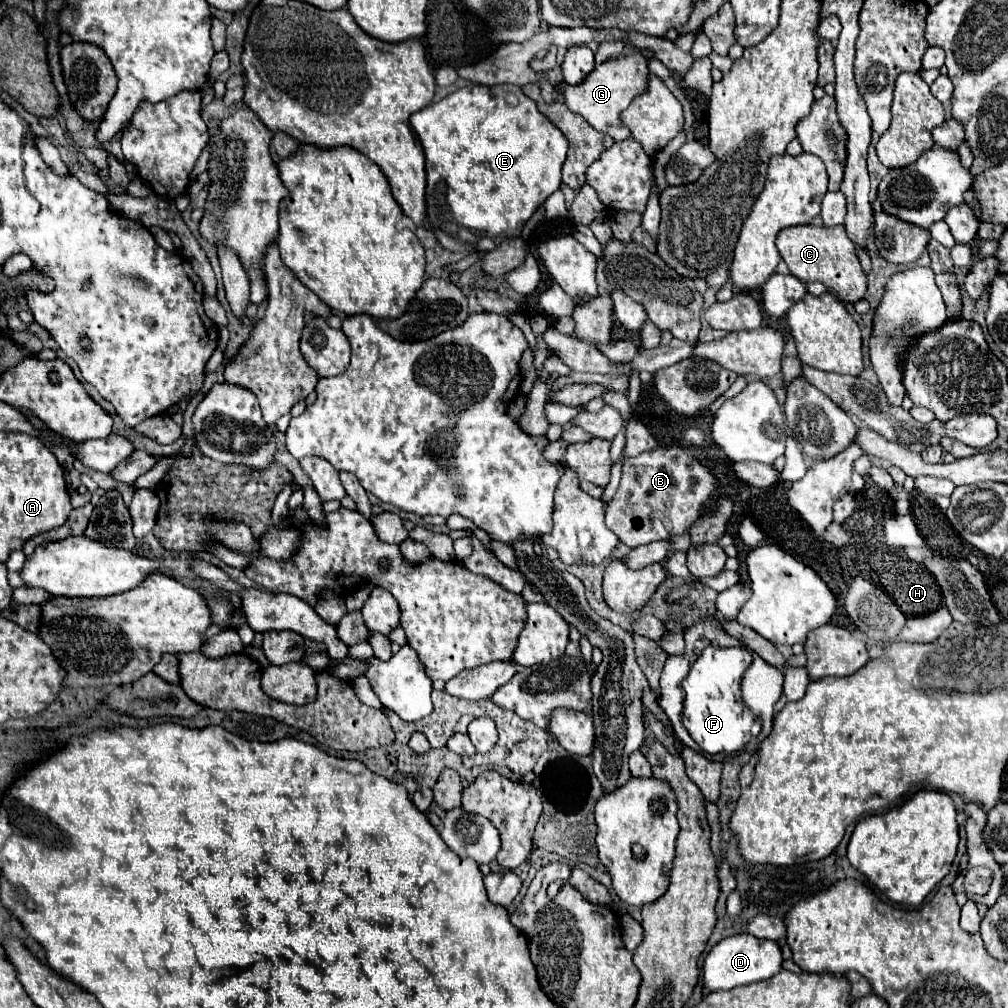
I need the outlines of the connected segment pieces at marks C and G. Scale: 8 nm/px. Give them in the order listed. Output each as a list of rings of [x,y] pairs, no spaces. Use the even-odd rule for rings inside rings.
[[[804,224],[794,228],[784,228],[776,238],[776,246],[782,260],[788,264],[790,274],[800,278],[802,282],[818,280],[826,284],[842,302],[854,304],[860,298],[864,298],[866,274],[862,272],[854,244],[848,240],[844,226],[826,228],[826,226]]]
[[[638,52],[638,54],[620,56],[620,58],[612,58],[604,64],[598,64],[588,74],[588,78],[584,78],[582,84],[572,86],[572,84],[560,82],[558,90],[560,90],[568,110],[572,110],[574,114],[580,114],[582,118],[588,120],[588,124],[592,128],[596,128],[602,134],[612,136],[618,142],[618,140],[626,140],[630,136],[630,130],[622,124],[620,114],[628,108],[628,104],[632,102],[632,98],[636,94],[646,90],[646,76],[648,76],[646,58]]]

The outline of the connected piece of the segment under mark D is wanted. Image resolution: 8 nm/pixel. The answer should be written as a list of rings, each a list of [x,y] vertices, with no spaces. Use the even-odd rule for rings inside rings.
[[[736,934],[720,940],[704,960],[704,988],[708,990],[732,990],[736,986],[770,980],[782,970],[782,950],[774,940],[760,940],[752,934]]]

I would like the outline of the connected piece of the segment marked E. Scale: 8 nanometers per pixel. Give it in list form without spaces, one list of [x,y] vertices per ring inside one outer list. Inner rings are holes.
[[[482,84],[464,86],[464,88],[460,88],[460,90],[452,92],[452,94],[448,94],[448,96],[442,98],[440,102],[428,104],[426,108],[422,108],[422,110],[418,110],[416,114],[410,116],[410,124],[412,124],[412,128],[414,128],[414,132],[416,132],[418,140],[420,140],[420,144],[422,144],[422,148],[424,148],[424,156],[426,156],[426,182],[428,182],[428,184],[426,184],[426,222],[432,226],[440,248],[444,248],[444,250],[448,250],[448,252],[454,252],[454,254],[464,254],[464,252],[470,252],[470,250],[474,250],[474,252],[488,252],[488,250],[492,250],[492,248],[496,246],[498,238],[504,238],[504,236],[520,236],[520,234],[522,234],[522,226],[526,224],[526,220],[536,212],[536,208],[538,208],[540,204],[544,204],[544,200],[546,200],[552,192],[558,190],[558,186],[560,186],[560,182],[562,182],[562,180],[560,180],[560,170],[562,170],[562,164],[564,164],[564,160],[566,160],[566,150],[568,150],[568,142],[566,142],[564,134],[562,134],[558,128],[554,128],[548,118],[544,118],[544,116],[540,114],[536,102],[530,100],[528,96],[524,96],[524,92],[520,87],[510,84],[510,92],[514,93],[517,98],[520,98],[518,106],[514,106],[514,108],[512,108],[510,104],[506,104],[506,100],[504,100],[504,96],[502,96],[502,94],[504,94],[504,86],[492,86],[492,88],[486,88],[486,86],[482,86]],[[452,222],[454,222],[458,228],[468,228],[468,230],[478,232],[480,240],[478,240],[476,244],[464,244],[464,242],[460,242],[458,238],[452,240]]]

